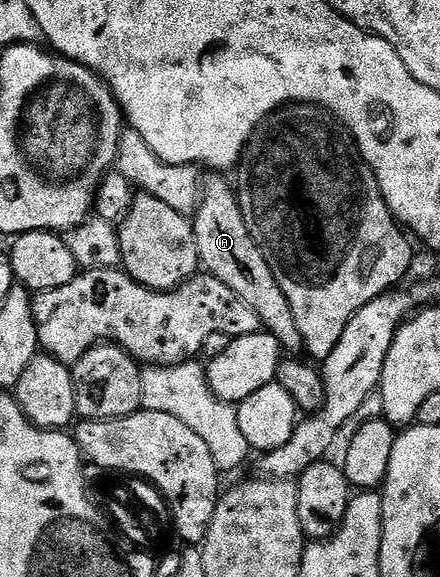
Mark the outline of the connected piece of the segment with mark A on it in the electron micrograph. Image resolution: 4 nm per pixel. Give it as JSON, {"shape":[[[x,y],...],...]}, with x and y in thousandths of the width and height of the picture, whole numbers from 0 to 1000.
{"shape":[[[482,298],[461,310],[457,348],[445,355],[436,381],[461,470],[495,482],[495,489],[514,489],[514,496],[523,496],[523,503],[532,503],[532,510],[559,523],[559,530],[570,530],[577,544],[586,544],[598,574],[632,586],[639,605],[655,608],[657,603],[664,608],[657,612],[680,612],[691,594],[686,579],[677,579],[677,558],[668,558],[659,523],[650,523],[641,496],[632,496],[595,433],[586,433],[568,412],[568,399],[559,399],[559,385],[550,378],[530,324],[500,305],[507,303]]]}

